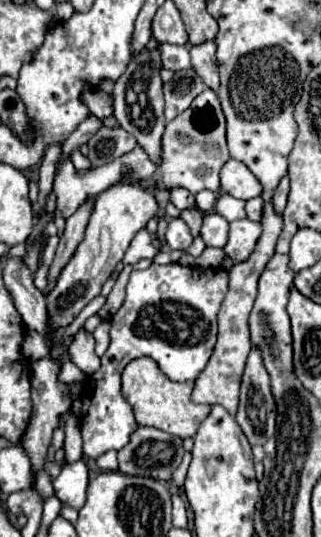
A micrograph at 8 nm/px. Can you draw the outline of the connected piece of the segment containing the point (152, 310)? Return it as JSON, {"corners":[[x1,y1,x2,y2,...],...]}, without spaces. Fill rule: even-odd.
{"corners":[[153,263,145,271,131,271,131,277,127,283,127,297,121,309,115,313,115,319,111,319,109,349,101,357,101,367,89,379,91,393,82,399,81,433,83,433,83,453,87,457,97,459,101,453,109,449,115,449,115,451,121,449,129,441,131,431,138,427,133,417,133,409,129,407,129,403,125,403,121,395,121,373,129,361,149,355,159,363,161,371,171,381,189,381,189,379,195,381,199,377,217,341,217,313,227,293,227,281,229,277,225,269,183,267,179,263,171,263,171,265]]}

